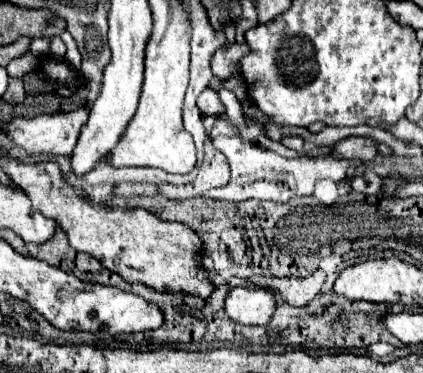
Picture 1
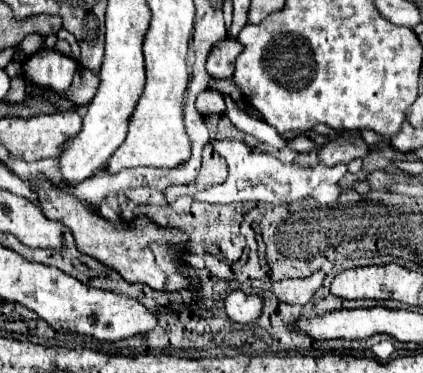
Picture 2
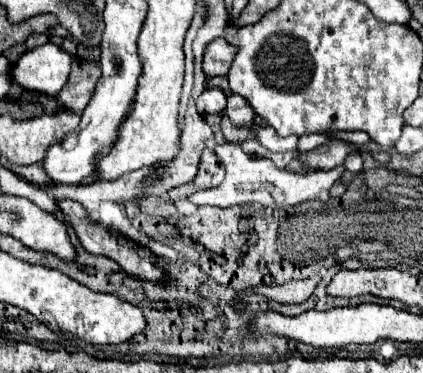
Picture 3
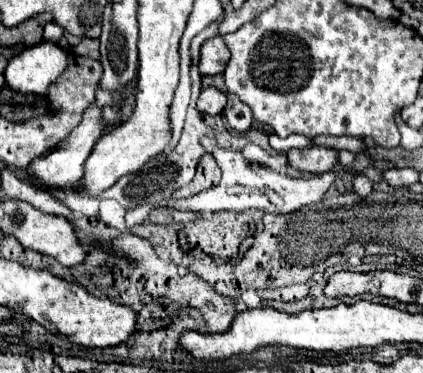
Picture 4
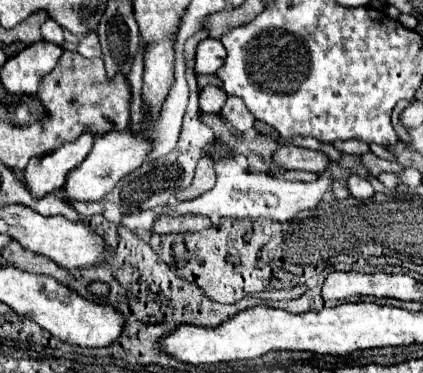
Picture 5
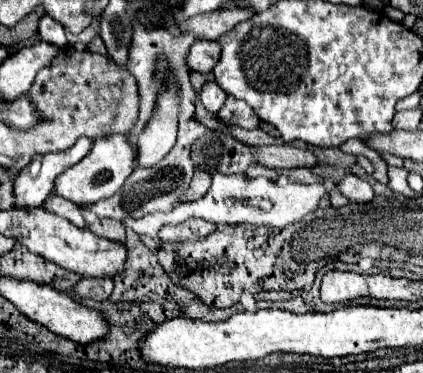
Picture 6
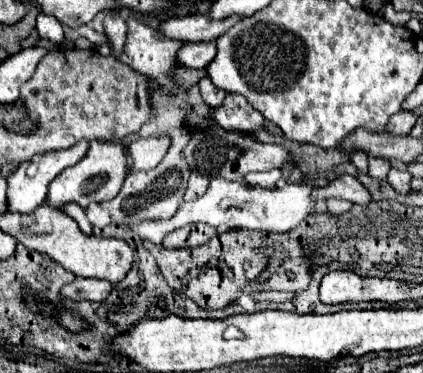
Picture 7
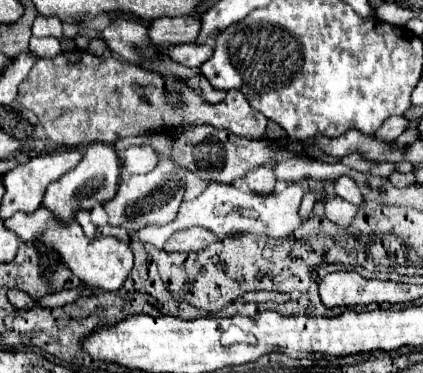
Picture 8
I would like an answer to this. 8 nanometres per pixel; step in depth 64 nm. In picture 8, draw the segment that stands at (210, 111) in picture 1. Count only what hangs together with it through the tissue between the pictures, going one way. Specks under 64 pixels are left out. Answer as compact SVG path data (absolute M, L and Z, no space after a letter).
M204 76L200 78L200 88L202 88L202 98L204 98L206 102L210 102L210 104L222 102L224 96L226 96L224 90L216 90L216 88L212 88L212 84L208 84L208 80L206 80Z

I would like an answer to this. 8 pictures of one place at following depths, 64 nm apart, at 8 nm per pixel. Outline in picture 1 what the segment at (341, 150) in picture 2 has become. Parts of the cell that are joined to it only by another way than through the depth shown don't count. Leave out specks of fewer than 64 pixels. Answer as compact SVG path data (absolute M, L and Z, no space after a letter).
M360 136L360 138L344 138L336 142L334 154L342 158L360 158L360 160L372 160L378 154L376 142L370 136Z

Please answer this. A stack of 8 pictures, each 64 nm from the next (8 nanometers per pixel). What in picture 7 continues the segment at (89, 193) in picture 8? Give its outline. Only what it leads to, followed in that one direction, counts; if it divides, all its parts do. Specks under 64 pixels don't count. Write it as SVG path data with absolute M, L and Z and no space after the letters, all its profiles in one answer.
M92 140L88 154L76 164L66 168L60 176L56 176L56 180L52 180L50 190L48 190L48 204L52 208L62 208L68 202L76 202L82 208L86 208L92 202L104 202L104 200L112 200L126 176L128 176L128 162L126 162L126 146L120 142L106 142L106 140Z

